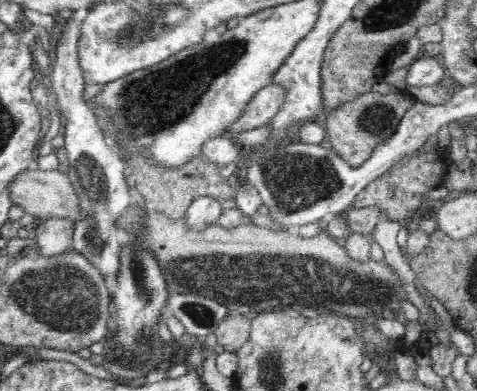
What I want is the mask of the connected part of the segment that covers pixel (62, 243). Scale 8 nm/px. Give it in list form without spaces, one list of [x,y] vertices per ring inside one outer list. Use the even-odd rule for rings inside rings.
[[[54,216],[38,221],[31,228],[31,235],[37,240],[40,254],[56,256],[73,246],[74,221]]]

